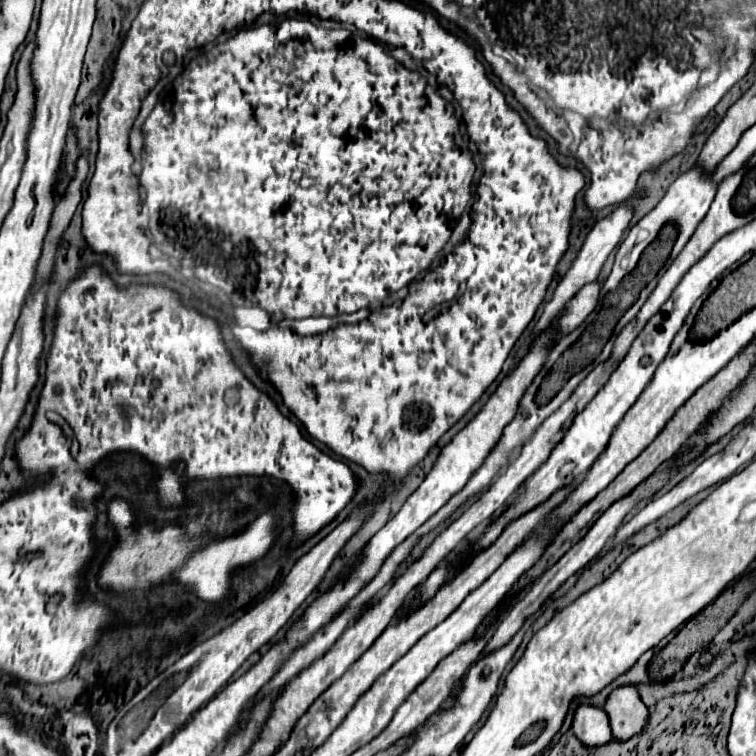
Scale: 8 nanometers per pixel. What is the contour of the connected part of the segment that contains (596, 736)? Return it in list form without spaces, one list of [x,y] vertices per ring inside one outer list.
[[[582,703],[576,707],[572,731],[588,747],[604,745],[612,737],[610,725],[608,725],[608,715],[604,713],[604,709],[596,707],[596,705],[588,705],[588,703]]]

